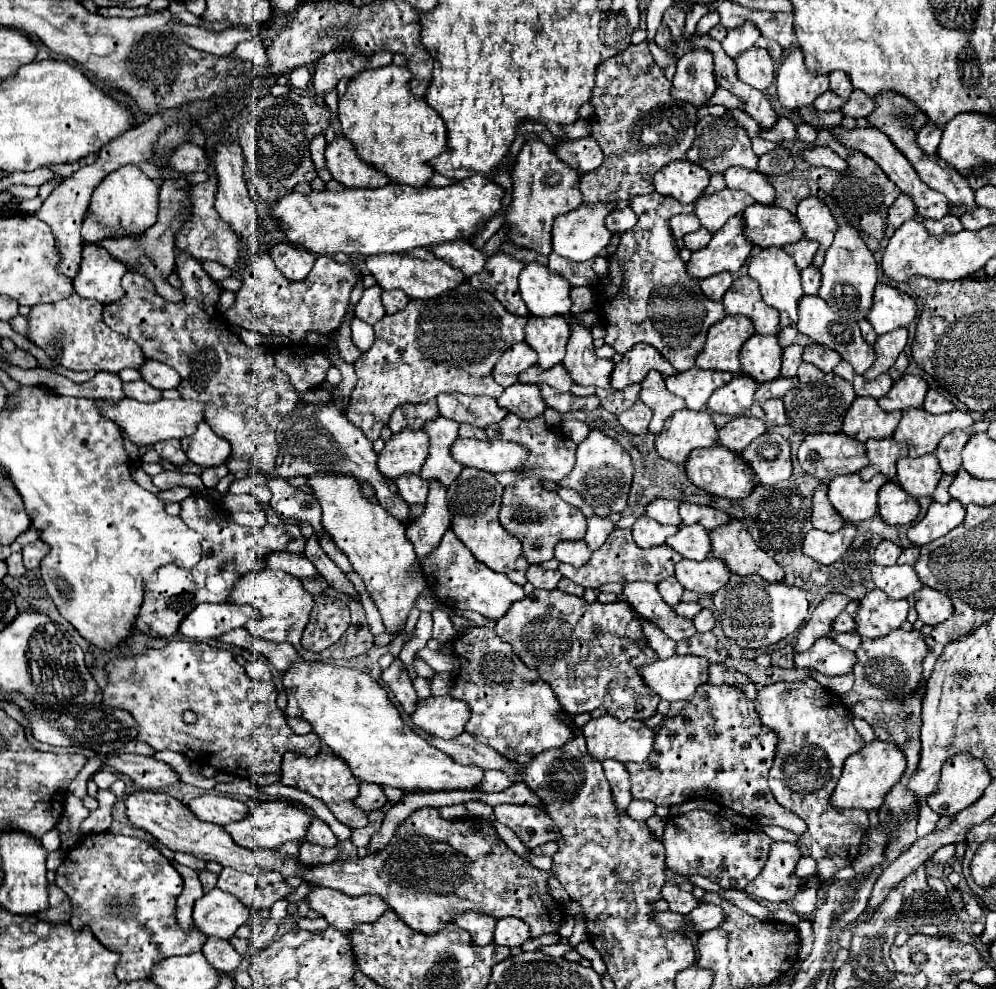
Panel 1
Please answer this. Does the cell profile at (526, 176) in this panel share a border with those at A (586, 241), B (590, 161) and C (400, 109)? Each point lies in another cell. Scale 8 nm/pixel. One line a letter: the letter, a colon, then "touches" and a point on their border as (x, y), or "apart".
A: touches (554, 220)
B: touches (566, 162)
C: apart

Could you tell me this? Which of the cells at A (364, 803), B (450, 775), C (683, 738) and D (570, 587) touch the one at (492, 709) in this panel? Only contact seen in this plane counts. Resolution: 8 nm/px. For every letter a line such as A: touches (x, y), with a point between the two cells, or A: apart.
A: apart
B: apart
C: apart
D: apart

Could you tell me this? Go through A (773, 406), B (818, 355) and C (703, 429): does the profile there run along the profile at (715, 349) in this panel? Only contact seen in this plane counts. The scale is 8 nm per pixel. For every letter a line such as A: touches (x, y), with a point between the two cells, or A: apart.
A: apart
B: apart
C: apart

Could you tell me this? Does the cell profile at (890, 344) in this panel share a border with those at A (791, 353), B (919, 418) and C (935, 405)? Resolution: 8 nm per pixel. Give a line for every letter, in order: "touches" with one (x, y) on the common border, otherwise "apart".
A: apart
B: apart
C: apart

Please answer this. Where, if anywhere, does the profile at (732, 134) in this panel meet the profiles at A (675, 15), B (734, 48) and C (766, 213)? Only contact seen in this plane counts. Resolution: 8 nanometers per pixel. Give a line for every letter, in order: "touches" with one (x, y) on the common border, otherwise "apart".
A: apart
B: apart
C: apart

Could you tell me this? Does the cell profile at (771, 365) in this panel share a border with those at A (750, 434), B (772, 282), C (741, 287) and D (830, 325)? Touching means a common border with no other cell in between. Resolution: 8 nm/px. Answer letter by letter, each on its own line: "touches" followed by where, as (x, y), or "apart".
A: apart
B: apart
C: touches (765, 335)
D: apart

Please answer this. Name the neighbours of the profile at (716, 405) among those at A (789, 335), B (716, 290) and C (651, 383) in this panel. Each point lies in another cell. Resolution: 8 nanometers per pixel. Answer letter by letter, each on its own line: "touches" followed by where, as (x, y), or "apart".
A: apart
B: apart
C: apart

